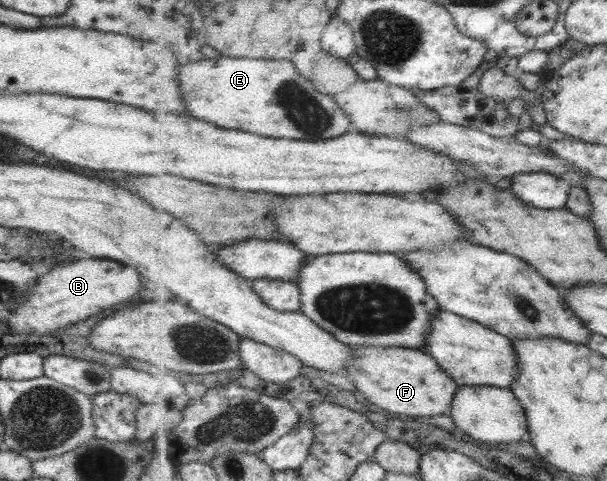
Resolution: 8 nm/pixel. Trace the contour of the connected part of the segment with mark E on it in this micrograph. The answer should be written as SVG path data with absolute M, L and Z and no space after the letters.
M220 55L217 59L201 59L179 67L178 81L185 95L186 110L197 119L219 123L219 127L248 131L250 133L271 137L324 141L337 138L349 132L357 132L350 115L335 101L331 95L320 92L315 84L298 71L288 60L267 60L250 58L233 58Z

